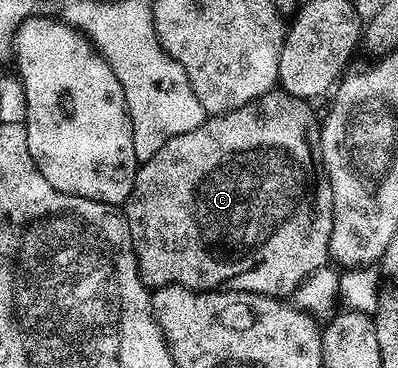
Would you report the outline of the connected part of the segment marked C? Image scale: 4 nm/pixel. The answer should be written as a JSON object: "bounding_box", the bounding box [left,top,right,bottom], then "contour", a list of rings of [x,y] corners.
{"bounding_box":[123,89,333,297],"contour":[[[274,89],[256,99],[254,103],[243,105],[239,109],[231,109],[222,115],[209,115],[203,121],[203,125],[199,125],[199,129],[191,129],[191,133],[181,133],[179,137],[173,137],[171,141],[167,141],[167,145],[163,145],[163,149],[159,149],[159,153],[155,153],[155,157],[138,166],[135,185],[123,204],[123,214],[131,229],[137,268],[146,287],[156,289],[179,285],[192,291],[224,289],[289,297],[289,294],[292,296],[305,280],[330,262],[329,246],[333,227],[332,189],[324,162],[319,158],[322,120],[313,112],[313,107],[312,102]]]}

